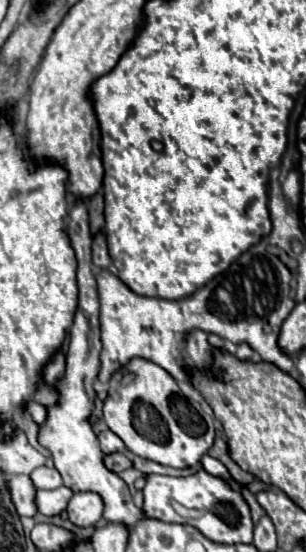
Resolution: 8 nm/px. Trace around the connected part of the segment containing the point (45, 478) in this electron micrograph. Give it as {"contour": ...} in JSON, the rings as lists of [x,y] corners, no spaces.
{"contour":[[[40,466],[30,474],[30,478],[36,488],[46,488],[46,490],[58,488],[58,470],[52,466]]]}

